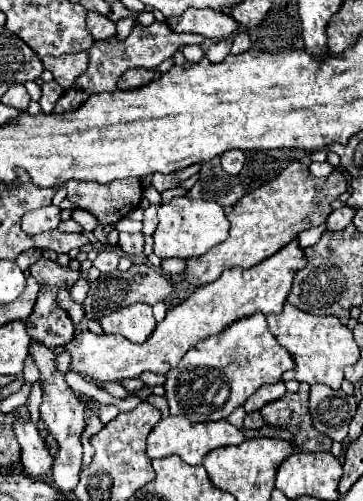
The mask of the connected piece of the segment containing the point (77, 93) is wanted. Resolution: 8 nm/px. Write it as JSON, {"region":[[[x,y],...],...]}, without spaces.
{"region":[[[154,21],[152,25],[144,27],[140,23],[134,25],[132,33],[120,41],[116,37],[112,39],[104,39],[104,41],[96,41],[88,53],[90,53],[90,65],[88,71],[84,75],[80,75],[76,79],[76,83],[72,85],[72,89],[68,89],[56,103],[56,113],[62,111],[72,111],[78,109],[90,95],[96,93],[112,93],[116,91],[116,81],[118,77],[126,71],[126,69],[134,69],[134,67],[144,67],[144,69],[156,69],[162,61],[166,61],[168,57],[172,57],[180,47],[184,45],[200,45],[204,41],[202,35],[194,35],[194,33],[176,33],[172,31],[166,23],[162,21]]]}

